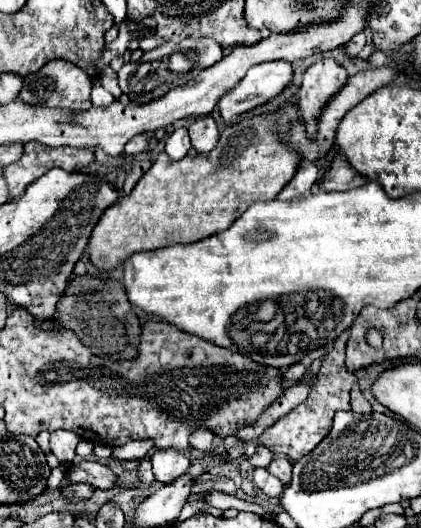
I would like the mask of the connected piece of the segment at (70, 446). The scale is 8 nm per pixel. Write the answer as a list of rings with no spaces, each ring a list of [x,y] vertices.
[[[56,429],[50,435],[50,449],[52,453],[58,457],[62,467],[70,467],[76,459],[76,445],[78,445],[80,437],[72,431],[64,431],[64,429]]]

